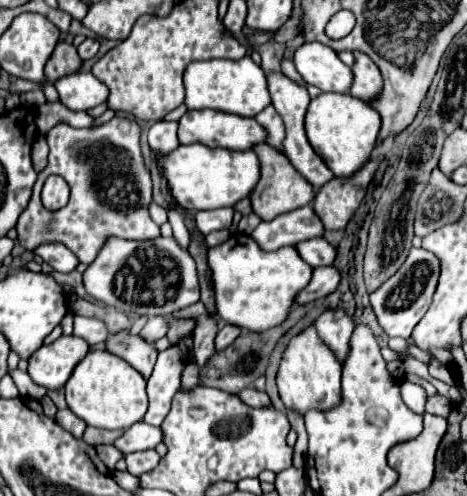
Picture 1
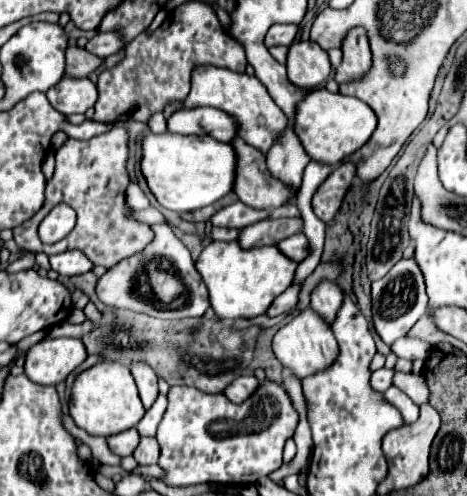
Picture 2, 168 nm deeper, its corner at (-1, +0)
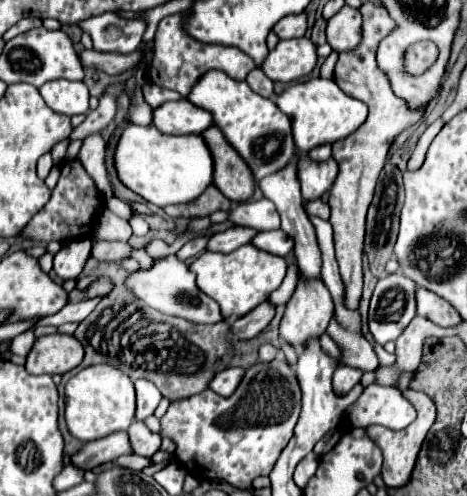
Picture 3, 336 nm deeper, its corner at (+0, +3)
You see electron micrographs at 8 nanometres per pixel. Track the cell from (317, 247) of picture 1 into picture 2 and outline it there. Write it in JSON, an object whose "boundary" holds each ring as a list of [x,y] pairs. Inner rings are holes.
{"boundary":[[[298,232],[298,234],[294,234],[294,236],[288,236],[286,240],[282,240],[282,242],[278,244],[278,248],[280,248],[280,252],[282,252],[284,256],[288,256],[288,258],[294,260],[294,262],[302,262],[302,260],[308,256],[308,252],[310,252],[308,240],[306,240],[306,236],[304,236],[302,232]]]}

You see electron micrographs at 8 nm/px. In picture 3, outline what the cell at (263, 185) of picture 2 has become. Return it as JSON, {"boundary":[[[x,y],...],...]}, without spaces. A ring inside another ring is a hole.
{"boundary":[[[213,125],[209,133],[203,133],[203,137],[209,141],[209,149],[213,149],[215,157],[213,183],[219,187],[219,191],[231,201],[251,199],[257,181],[245,159],[237,155],[237,151],[231,147],[231,143],[225,139],[217,125]]]}

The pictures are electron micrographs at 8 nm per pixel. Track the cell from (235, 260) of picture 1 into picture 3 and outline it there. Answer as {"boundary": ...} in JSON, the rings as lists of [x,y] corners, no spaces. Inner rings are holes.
{"boundary":[[[243,245],[241,249],[237,249],[233,253],[203,251],[189,265],[189,269],[197,275],[197,287],[219,303],[221,315],[225,319],[233,321],[233,319],[247,315],[259,303],[269,299],[269,295],[281,285],[281,281],[285,277],[287,261],[277,255],[265,253],[265,251],[257,249],[255,245]]]}

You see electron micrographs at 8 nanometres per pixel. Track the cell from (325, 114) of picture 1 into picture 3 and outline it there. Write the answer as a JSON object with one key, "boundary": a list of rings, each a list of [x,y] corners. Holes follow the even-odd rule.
{"boundary":[[[323,77],[291,85],[281,95],[277,95],[275,103],[291,119],[295,147],[301,153],[309,153],[319,145],[333,145],[341,139],[347,139],[367,119],[367,107],[363,101],[345,95],[333,79]]]}

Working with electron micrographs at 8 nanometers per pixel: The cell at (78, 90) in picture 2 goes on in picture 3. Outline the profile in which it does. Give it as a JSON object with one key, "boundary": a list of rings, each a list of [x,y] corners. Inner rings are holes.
{"boundary":[[[47,81],[39,93],[55,113],[65,113],[71,117],[89,111],[89,89],[83,81]]]}

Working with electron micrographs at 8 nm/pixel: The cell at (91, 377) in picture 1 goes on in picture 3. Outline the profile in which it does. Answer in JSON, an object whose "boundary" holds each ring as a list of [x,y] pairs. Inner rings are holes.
{"boundary":[[[91,365],[81,369],[65,385],[65,419],[73,437],[79,441],[95,441],[115,431],[129,429],[135,419],[135,389],[133,381],[113,365]]]}

